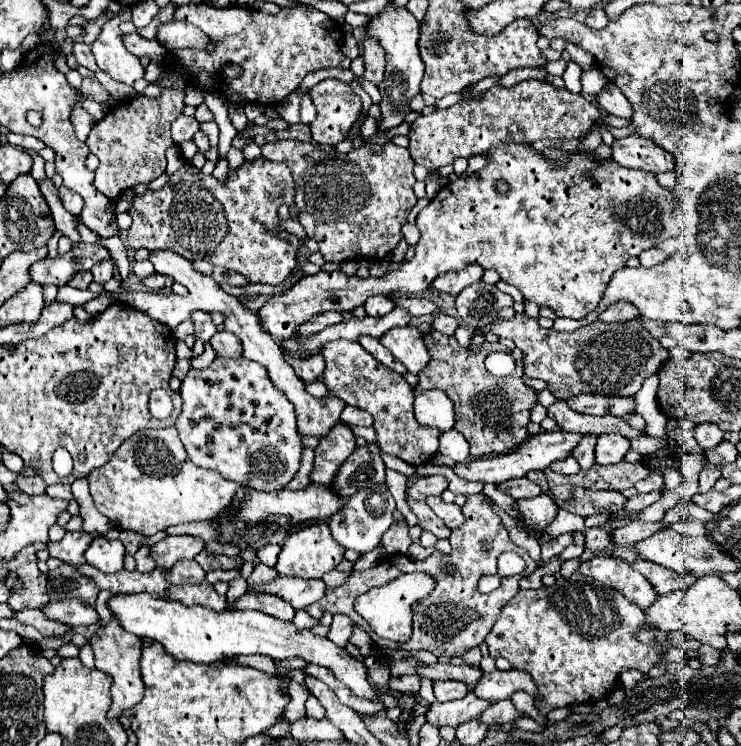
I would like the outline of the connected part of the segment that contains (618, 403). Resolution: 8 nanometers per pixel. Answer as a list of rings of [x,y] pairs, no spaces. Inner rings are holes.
[[[580,394],[568,400],[568,406],[582,414],[594,414],[594,416],[618,416],[624,418],[636,410],[636,400],[632,396],[618,398],[618,396],[592,396],[592,394]]]

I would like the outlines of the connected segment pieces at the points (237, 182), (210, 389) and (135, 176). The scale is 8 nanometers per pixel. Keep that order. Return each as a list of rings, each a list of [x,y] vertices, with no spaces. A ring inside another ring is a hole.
[[[258,158],[228,176],[226,184],[184,164],[162,190],[136,196],[130,210],[134,222],[126,242],[134,250],[170,248],[188,260],[208,260],[246,276],[250,282],[280,284],[294,270],[296,252],[276,236],[276,210],[280,204],[292,204],[292,200],[294,180],[284,164]]]
[[[244,356],[240,358],[216,358],[204,370],[190,370],[180,388],[184,410],[176,420],[176,430],[186,448],[188,458],[208,470],[220,472],[224,478],[258,492],[280,492],[294,478],[302,460],[302,438],[296,428],[296,410],[292,402],[280,392],[262,364],[256,364]]]
[[[164,88],[158,98],[136,96],[126,100],[96,122],[86,140],[90,152],[100,160],[94,186],[114,200],[128,188],[156,180],[166,170],[164,152],[174,144],[170,138],[170,124],[182,114],[182,108],[184,90]]]

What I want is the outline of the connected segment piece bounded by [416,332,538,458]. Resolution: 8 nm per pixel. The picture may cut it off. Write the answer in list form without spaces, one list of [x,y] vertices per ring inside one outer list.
[[[432,332],[424,336],[424,342],[432,354],[432,360],[418,374],[420,384],[416,386],[416,392],[440,388],[452,398],[454,410],[456,410],[454,430],[468,440],[470,454],[474,458],[496,456],[524,444],[528,438],[526,426],[530,422],[530,410],[536,404],[536,396],[538,396],[536,390],[528,388],[522,382],[524,364],[516,362],[514,372],[508,376],[492,376],[484,366],[484,358],[490,352],[500,352],[498,342],[496,344],[484,342],[478,354],[472,354],[470,348],[460,346],[456,338],[444,336],[440,332]]]

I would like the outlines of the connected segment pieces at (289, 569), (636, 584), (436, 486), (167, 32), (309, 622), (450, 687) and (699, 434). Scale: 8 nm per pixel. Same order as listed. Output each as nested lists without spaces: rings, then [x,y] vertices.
[[[318,522],[288,536],[288,540],[282,544],[282,550],[278,554],[278,562],[274,568],[284,576],[298,576],[304,580],[322,578],[326,572],[334,570],[338,562],[342,562],[342,554],[344,554],[344,548],[338,546],[336,540],[332,538],[328,524]]]
[[[622,558],[586,560],[580,566],[580,572],[584,576],[598,580],[604,586],[612,586],[612,588],[620,590],[624,596],[628,596],[632,602],[636,602],[642,610],[646,610],[658,598],[652,584],[648,584],[648,580],[640,572],[632,570],[630,564]]]
[[[440,474],[424,476],[424,478],[418,478],[418,480],[408,488],[408,496],[410,496],[410,498],[440,496],[446,488],[448,488],[448,480],[446,480],[444,476],[440,476]]]
[[[166,22],[158,26],[156,40],[168,48],[168,50],[180,50],[180,48],[194,48],[194,50],[206,50],[210,38],[196,26],[184,24],[184,22]]]
[[[296,610],[296,616],[294,616],[294,624],[298,628],[312,628],[318,624],[318,620],[314,620],[306,610]]]
[[[436,680],[434,682],[434,696],[438,702],[448,702],[448,700],[458,700],[468,694],[468,686],[456,680]]]
[[[700,424],[694,428],[694,438],[700,444],[700,448],[710,450],[724,440],[724,432],[716,428],[716,424]]]

